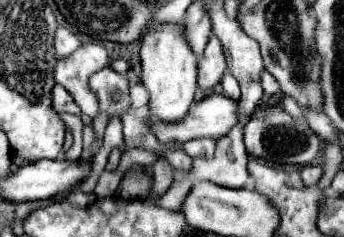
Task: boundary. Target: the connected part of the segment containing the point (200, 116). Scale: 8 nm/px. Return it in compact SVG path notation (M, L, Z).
M211 93L201 101L193 103L189 113L181 121L177 123L155 121L149 123L149 127L159 143L169 143L169 141L185 143L199 137L219 139L235 125L235 111L237 103L233 99Z

